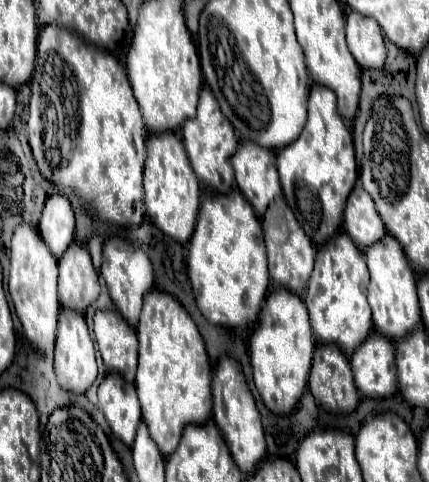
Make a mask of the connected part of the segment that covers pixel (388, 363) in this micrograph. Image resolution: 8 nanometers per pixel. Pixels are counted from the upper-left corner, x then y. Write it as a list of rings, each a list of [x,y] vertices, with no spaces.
[[[372,333],[350,359],[354,383],[364,397],[386,399],[396,393],[394,345]]]

